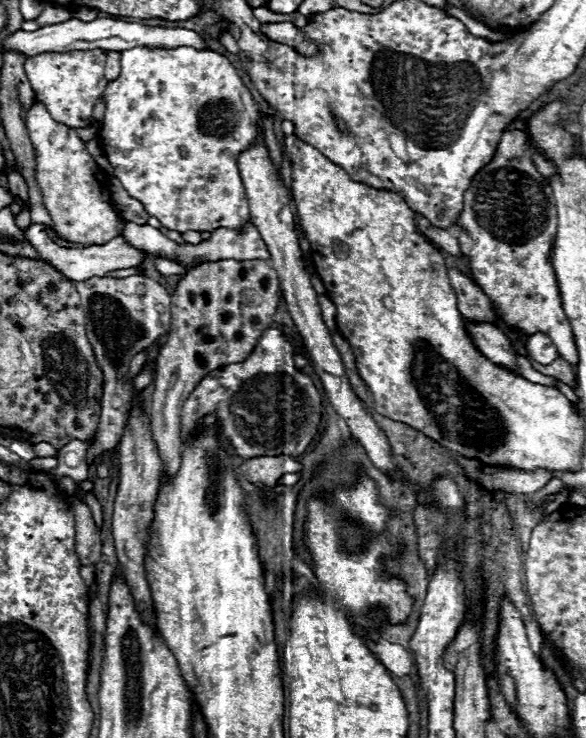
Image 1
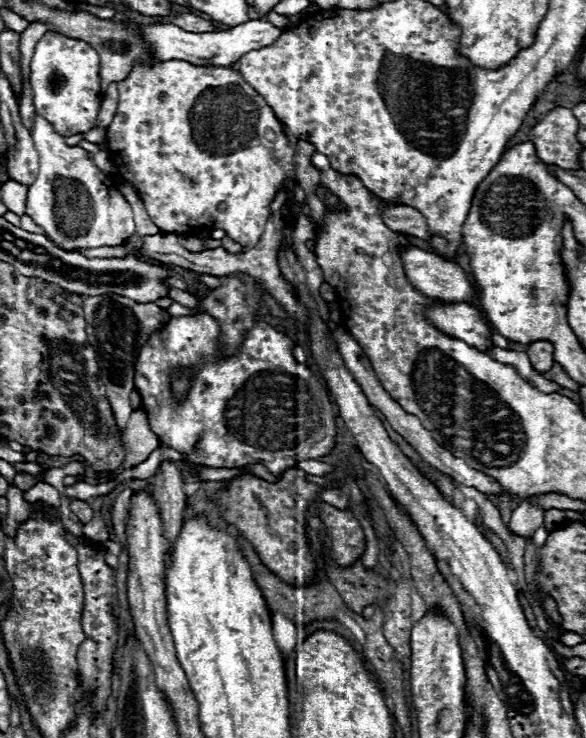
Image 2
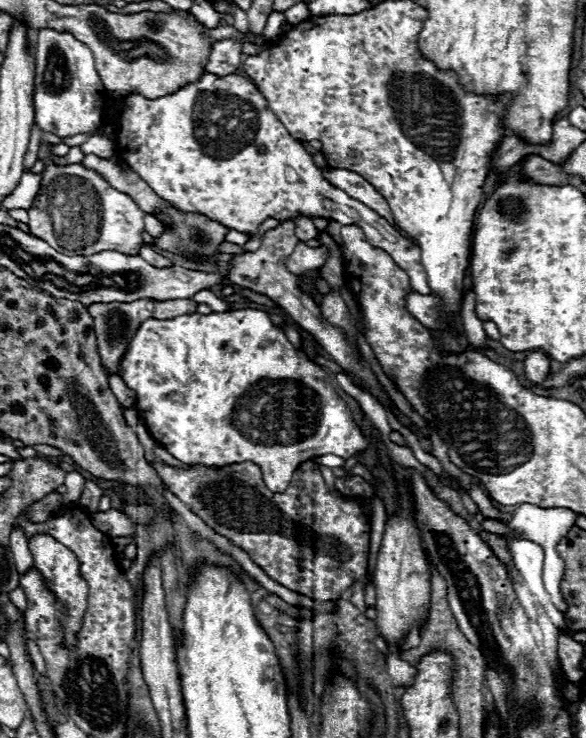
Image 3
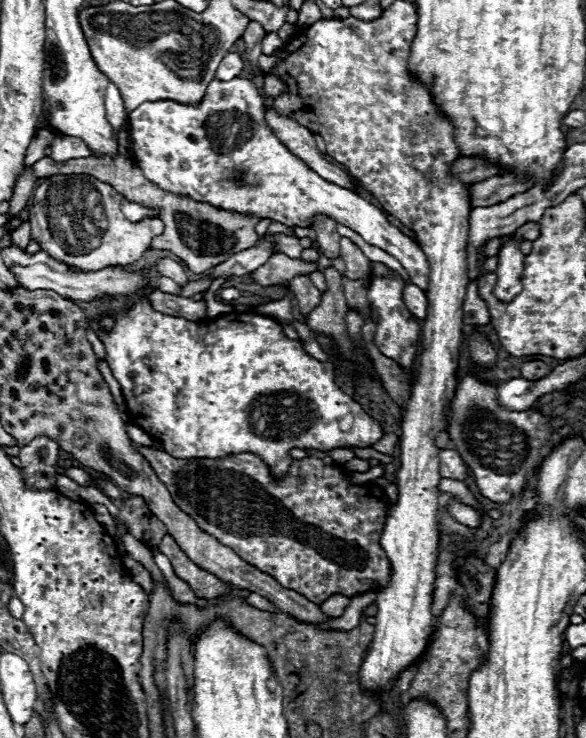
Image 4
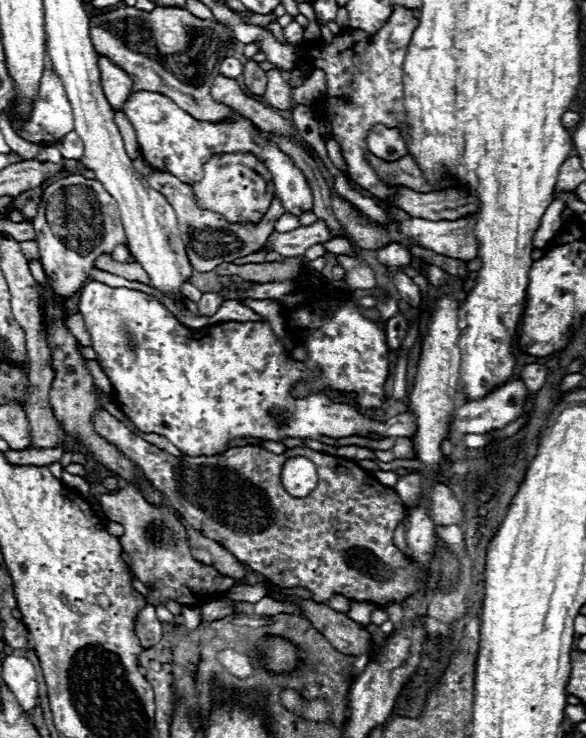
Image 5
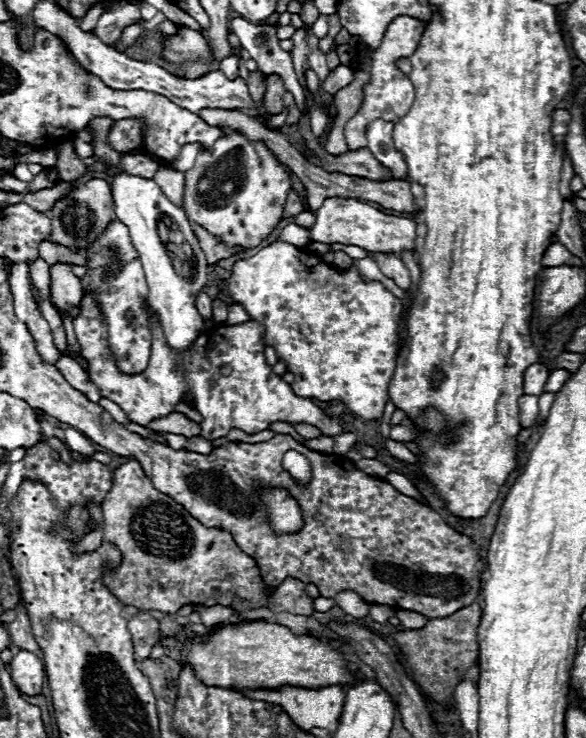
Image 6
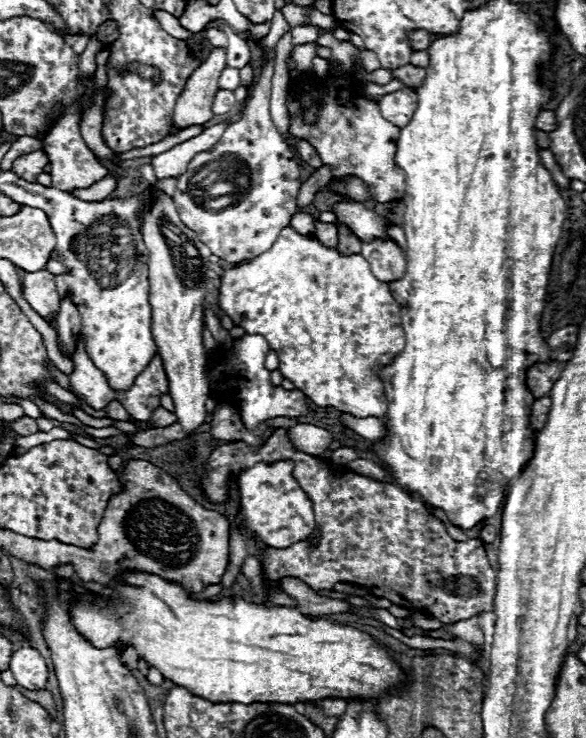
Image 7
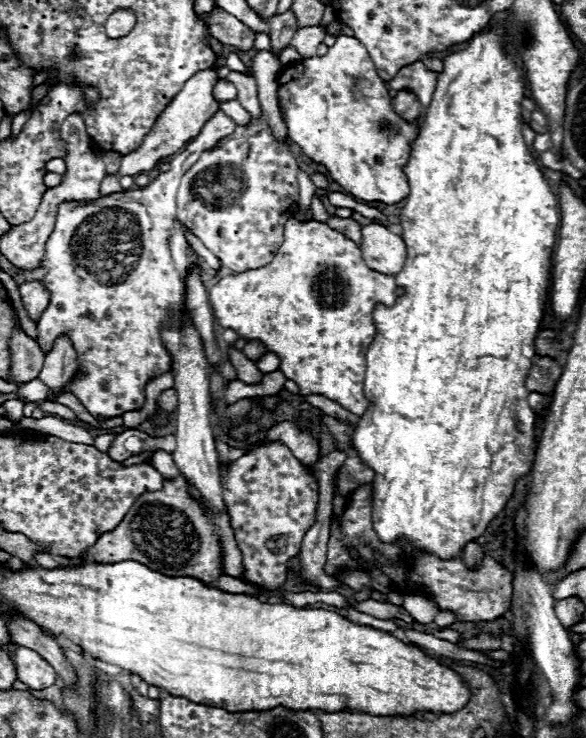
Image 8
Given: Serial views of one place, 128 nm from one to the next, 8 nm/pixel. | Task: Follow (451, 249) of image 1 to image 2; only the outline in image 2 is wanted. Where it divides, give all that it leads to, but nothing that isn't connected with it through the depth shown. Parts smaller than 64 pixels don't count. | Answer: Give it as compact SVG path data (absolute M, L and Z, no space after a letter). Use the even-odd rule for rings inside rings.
M394 206L384 210L384 222L388 224L390 230L396 232L406 232L412 236L418 236L422 240L430 240L430 230L424 220L424 216L410 206Z

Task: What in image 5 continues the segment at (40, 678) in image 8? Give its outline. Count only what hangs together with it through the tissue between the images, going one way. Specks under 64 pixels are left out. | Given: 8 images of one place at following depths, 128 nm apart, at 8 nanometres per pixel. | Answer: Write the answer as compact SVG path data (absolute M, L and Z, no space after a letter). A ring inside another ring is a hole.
M10 654L2 660L2 676L22 712L28 714L38 704L38 682L32 662L24 656Z

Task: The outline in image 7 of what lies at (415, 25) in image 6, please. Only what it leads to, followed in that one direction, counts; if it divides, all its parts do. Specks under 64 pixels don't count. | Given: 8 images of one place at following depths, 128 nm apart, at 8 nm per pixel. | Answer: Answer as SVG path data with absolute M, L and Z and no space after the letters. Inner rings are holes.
M412 30L408 32L408 44L412 48L412 52L420 52L420 50L426 50L432 42L432 36L424 30ZM404 88L404 90L398 90L398 92L392 92L392 94L384 94L378 104L380 104L380 114L396 124L398 128L406 126L414 114L414 108L416 108L416 92L410 90L410 88Z

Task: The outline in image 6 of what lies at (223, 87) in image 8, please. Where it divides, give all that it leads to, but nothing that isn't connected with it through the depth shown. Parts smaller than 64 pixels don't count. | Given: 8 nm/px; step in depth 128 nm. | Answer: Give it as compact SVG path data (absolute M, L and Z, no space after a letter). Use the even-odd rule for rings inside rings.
M234 56L224 58L224 60L220 62L220 70L222 70L222 72L224 72L224 76L226 76L226 78L230 78L230 80L238 78L238 60L236 60Z

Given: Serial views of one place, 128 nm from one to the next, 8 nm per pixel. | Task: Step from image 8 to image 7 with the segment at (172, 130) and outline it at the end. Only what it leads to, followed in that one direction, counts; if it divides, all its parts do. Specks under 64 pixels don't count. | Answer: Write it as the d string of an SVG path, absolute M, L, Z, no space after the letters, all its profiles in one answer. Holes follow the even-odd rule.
M212 48L206 54L200 68L192 72L180 98L176 100L172 116L172 122L176 126L186 128L192 124L204 124L214 116L210 104L218 88L218 78L224 66L226 66L226 52L222 48ZM106 176L104 180L92 184L90 188L82 190L72 190L72 196L80 196L80 200L104 200L110 192L114 192L116 180L112 176Z

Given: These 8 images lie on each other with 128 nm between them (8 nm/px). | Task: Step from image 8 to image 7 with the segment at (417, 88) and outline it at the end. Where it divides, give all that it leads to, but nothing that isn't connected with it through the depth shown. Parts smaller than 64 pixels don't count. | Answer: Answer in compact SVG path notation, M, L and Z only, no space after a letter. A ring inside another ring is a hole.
M412 64L404 65L392 71L392 77L401 80L407 88L416 88L418 84L422 84L426 72L424 68L418 68Z

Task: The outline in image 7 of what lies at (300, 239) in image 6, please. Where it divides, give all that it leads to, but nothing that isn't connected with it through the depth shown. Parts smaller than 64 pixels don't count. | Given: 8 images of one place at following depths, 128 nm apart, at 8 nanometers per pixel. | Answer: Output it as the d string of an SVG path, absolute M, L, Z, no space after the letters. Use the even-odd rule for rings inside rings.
M296 212L290 220L290 226L302 234L302 236L314 236L314 218L310 214L304 214L304 212Z

